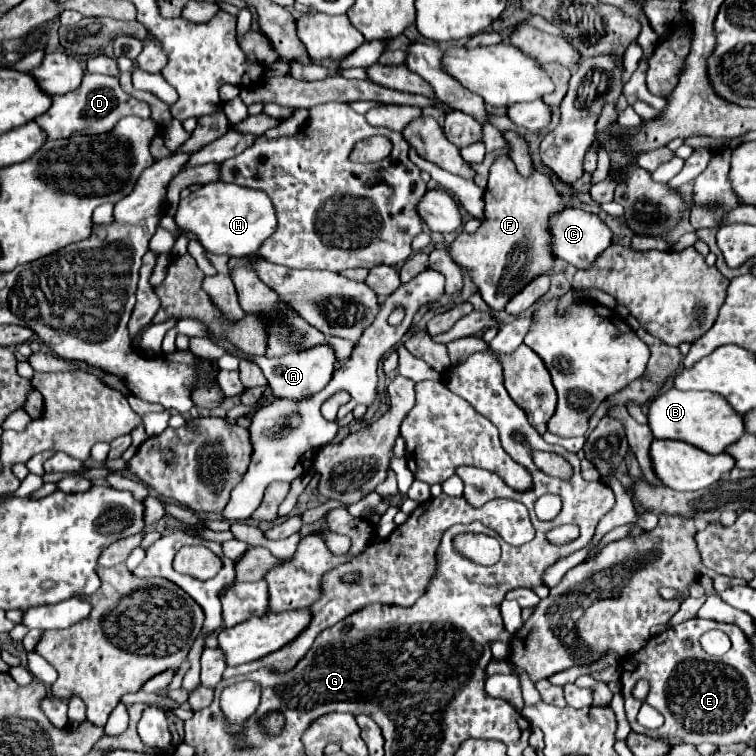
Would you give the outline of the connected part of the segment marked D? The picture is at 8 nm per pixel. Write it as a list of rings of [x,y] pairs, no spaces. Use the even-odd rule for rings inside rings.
[[[86,74],[78,90],[70,94],[54,96],[52,108],[46,114],[38,116],[36,122],[46,130],[48,140],[60,140],[60,138],[70,138],[72,134],[86,132],[86,130],[90,130],[92,134],[110,132],[122,116],[130,116],[130,114],[136,114],[140,118],[150,118],[150,106],[122,92],[118,78],[106,76],[106,74]]]

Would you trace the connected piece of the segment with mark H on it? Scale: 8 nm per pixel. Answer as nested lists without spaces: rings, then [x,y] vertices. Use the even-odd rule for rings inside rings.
[[[210,182],[200,190],[190,192],[188,198],[180,200],[176,224],[180,230],[192,230],[200,238],[202,246],[212,254],[250,256],[260,250],[262,242],[270,234],[274,234],[278,220],[266,192],[250,190],[230,182]]]

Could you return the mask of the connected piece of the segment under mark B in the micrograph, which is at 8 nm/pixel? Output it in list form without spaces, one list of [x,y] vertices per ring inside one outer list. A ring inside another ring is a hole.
[[[670,388],[652,400],[648,410],[648,424],[656,438],[670,438],[688,442],[708,454],[720,454],[730,444],[734,444],[744,432],[744,418],[714,392],[680,392]]]

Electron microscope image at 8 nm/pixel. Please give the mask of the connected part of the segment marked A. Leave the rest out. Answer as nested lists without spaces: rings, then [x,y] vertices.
[[[328,342],[324,344],[318,344],[310,350],[302,350],[302,352],[292,352],[292,354],[286,354],[286,356],[280,356],[280,358],[268,358],[268,356],[248,356],[252,362],[256,362],[266,380],[268,380],[268,386],[270,390],[274,392],[274,396],[280,396],[280,398],[304,398],[308,394],[314,394],[318,390],[322,390],[328,380],[332,378],[332,372],[334,372],[334,364],[336,364],[336,356],[334,356],[334,350]]]

